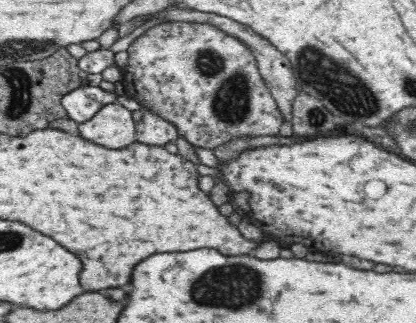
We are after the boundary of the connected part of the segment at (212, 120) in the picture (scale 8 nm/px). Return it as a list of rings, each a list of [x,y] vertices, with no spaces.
[[[160,22],[148,28],[139,37],[134,39],[129,45],[127,52],[129,57],[128,63],[122,71],[122,83],[124,84],[126,95],[139,101],[144,107],[151,107],[160,117],[173,123],[177,127],[179,135],[182,135],[192,146],[196,145],[212,150],[217,145],[225,144],[232,138],[240,137],[241,135],[252,135],[254,137],[258,137],[258,135],[278,136],[280,125],[282,125],[281,111],[277,106],[276,100],[272,97],[268,86],[265,84],[264,78],[259,72],[254,54],[252,54],[248,46],[245,46],[236,38],[224,33],[220,28],[216,28],[208,23]]]

